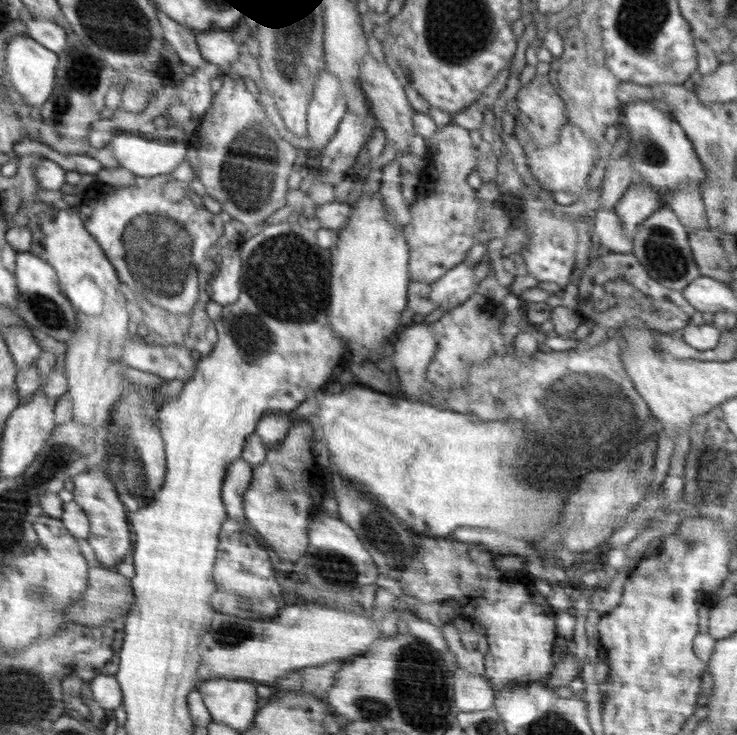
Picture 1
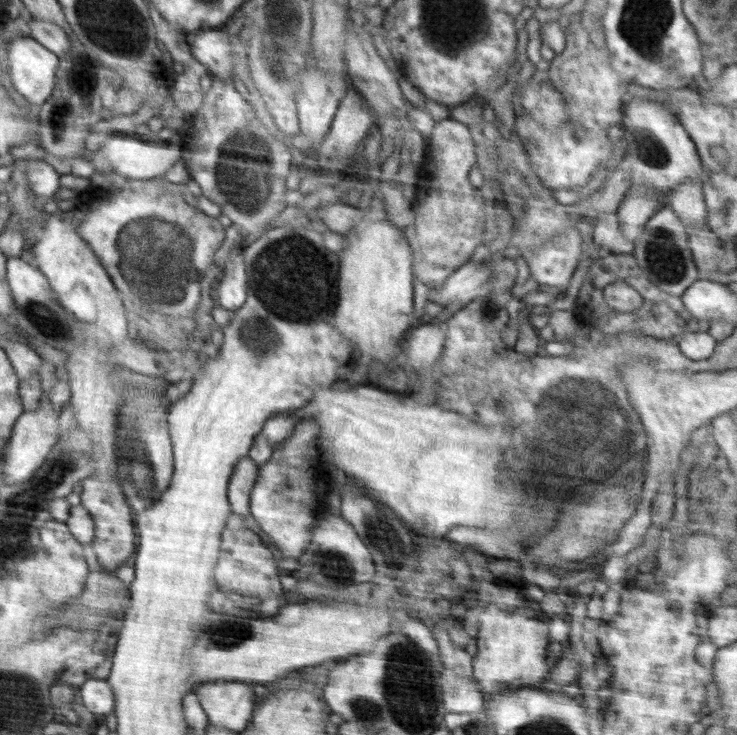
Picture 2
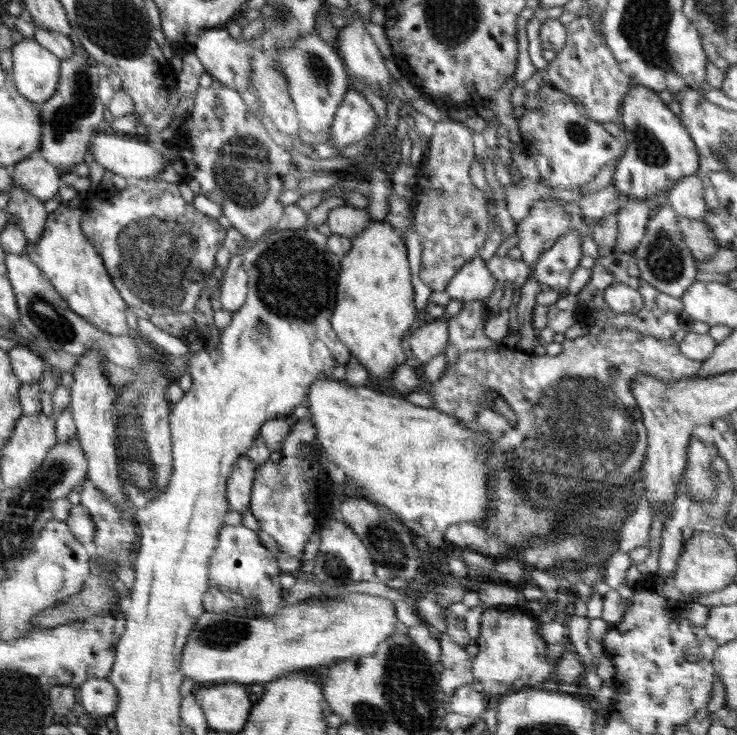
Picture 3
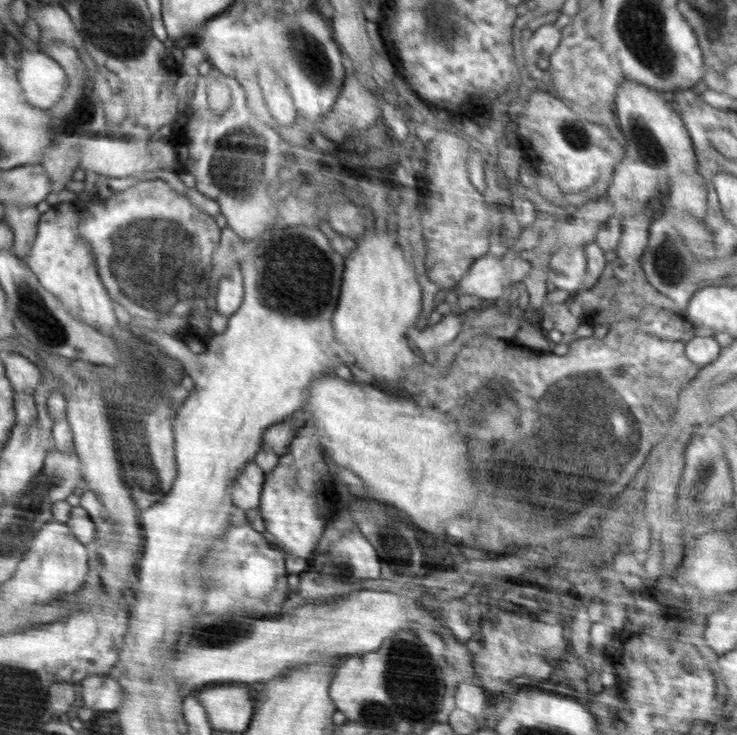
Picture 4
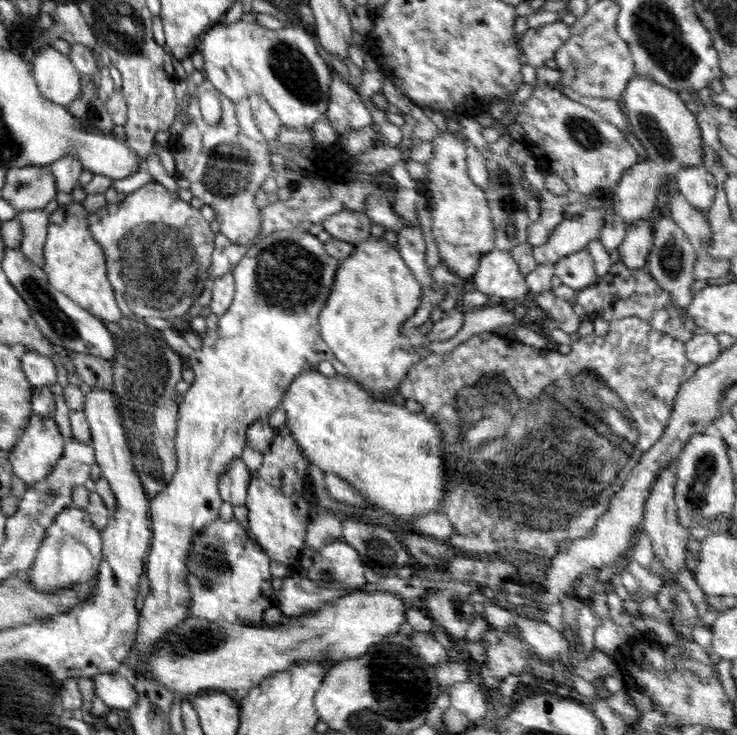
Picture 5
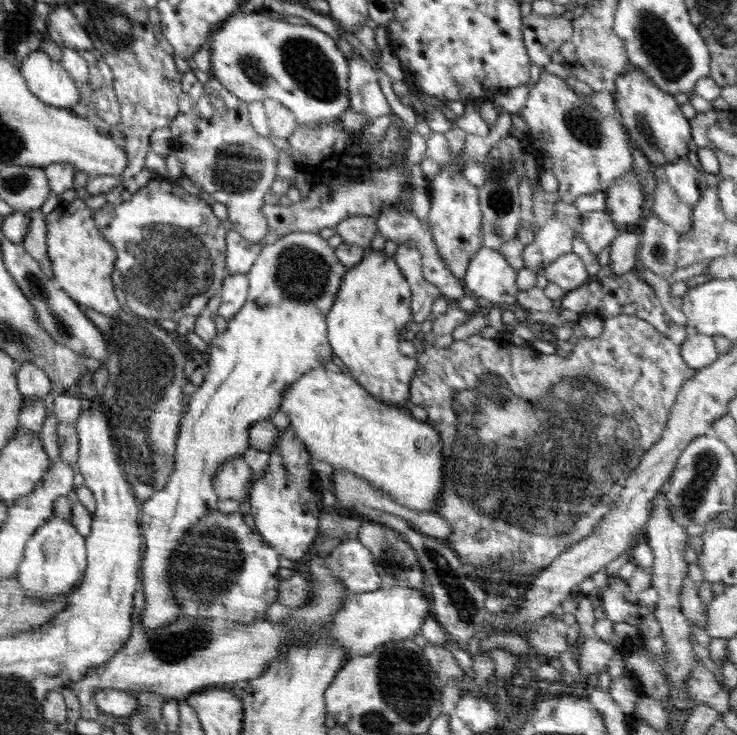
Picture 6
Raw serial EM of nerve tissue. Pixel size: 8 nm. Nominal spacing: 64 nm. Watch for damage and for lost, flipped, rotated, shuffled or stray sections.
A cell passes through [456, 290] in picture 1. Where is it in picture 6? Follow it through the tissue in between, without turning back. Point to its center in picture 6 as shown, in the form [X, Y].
[488, 275]

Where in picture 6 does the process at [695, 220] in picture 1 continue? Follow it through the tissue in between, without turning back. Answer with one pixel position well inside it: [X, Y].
[689, 182]

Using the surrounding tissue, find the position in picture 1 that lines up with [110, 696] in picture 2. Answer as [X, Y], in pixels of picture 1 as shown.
[119, 692]

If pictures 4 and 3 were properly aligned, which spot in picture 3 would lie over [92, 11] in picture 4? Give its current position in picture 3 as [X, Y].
[88, 5]

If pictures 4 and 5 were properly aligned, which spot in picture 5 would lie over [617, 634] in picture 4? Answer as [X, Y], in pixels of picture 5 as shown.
[623, 639]

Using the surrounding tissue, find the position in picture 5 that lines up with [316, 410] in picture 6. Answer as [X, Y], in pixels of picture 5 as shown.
[306, 411]

